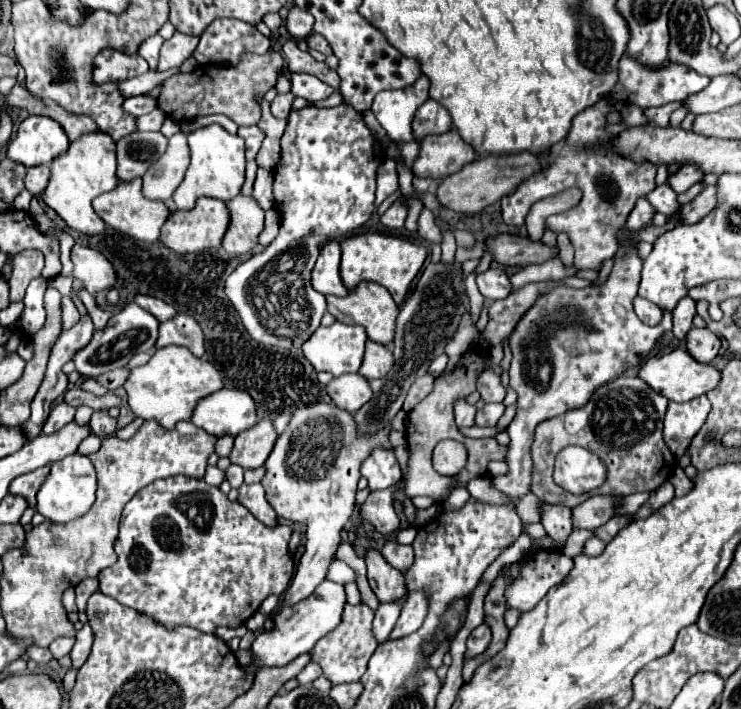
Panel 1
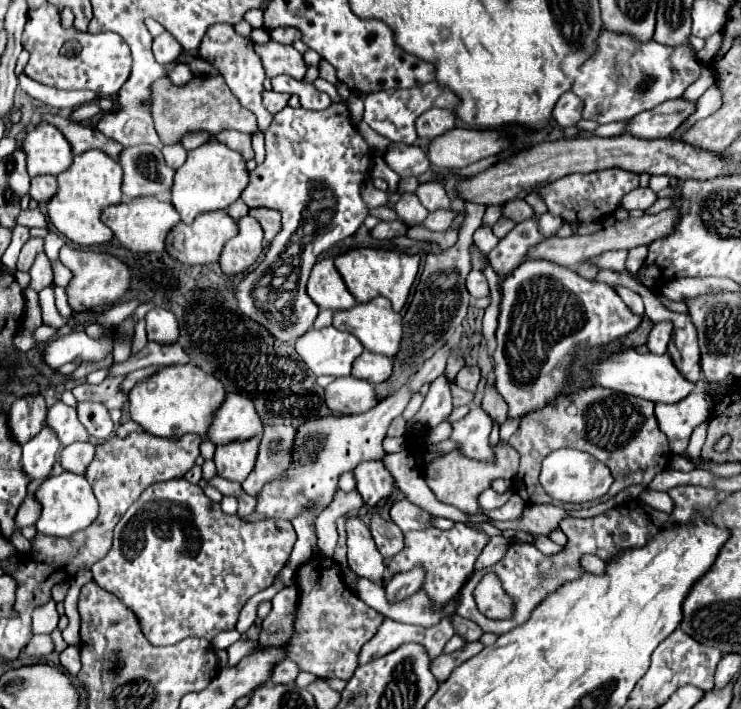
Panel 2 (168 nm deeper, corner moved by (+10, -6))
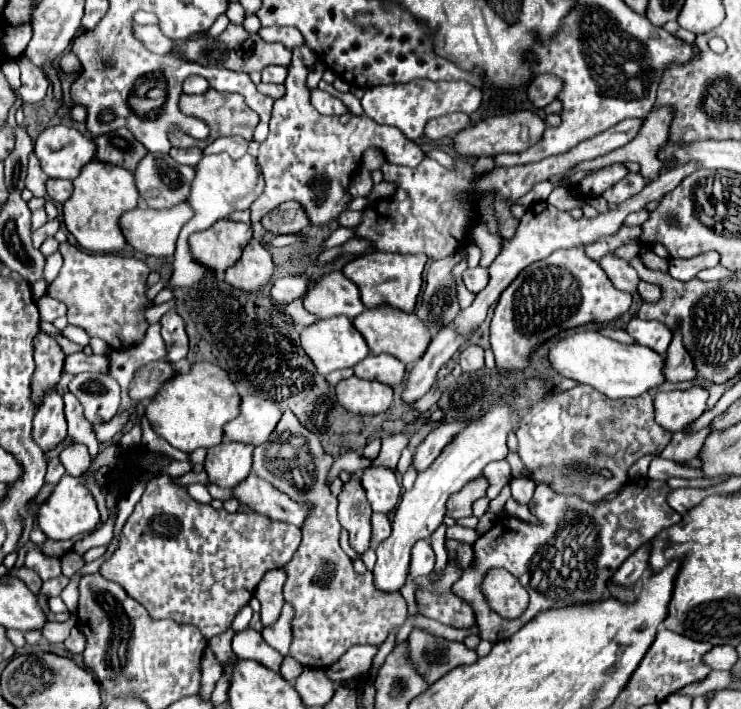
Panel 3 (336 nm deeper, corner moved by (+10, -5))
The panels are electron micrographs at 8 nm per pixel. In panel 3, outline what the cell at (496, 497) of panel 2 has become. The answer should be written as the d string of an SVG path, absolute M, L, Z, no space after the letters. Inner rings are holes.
M505 459L501 462L488 464L483 470L483 475L486 476L489 483L486 496L488 496L490 500L494 500L494 498L500 494L502 486L509 484L512 479L510 465Z

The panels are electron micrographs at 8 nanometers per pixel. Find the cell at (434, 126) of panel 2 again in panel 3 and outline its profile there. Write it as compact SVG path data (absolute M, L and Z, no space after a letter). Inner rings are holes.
M456 112L456 114L446 114L446 116L440 116L440 118L432 118L426 128L424 128L424 134L432 140L436 138L442 138L442 136L454 136L456 132L460 132L462 128L466 128L470 122L468 114L464 112Z

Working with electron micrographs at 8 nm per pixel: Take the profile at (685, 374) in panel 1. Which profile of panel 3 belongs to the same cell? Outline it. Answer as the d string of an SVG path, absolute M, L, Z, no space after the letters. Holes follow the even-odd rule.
M582 330L562 336L550 348L550 362L552 368L558 370L562 376L572 378L578 384L588 384L598 392L604 392L608 398L642 396L644 392L666 382L662 354L640 344L620 344L596 330Z

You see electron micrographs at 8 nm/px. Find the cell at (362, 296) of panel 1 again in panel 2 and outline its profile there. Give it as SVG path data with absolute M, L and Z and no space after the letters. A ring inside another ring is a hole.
M376 297L374 301L368 303L358 303L356 307L348 311L336 311L334 313L334 323L336 329L340 331L350 331L360 339L364 349L380 355L388 355L390 359L400 351L400 337L402 337L402 315L392 309L392 303L384 297Z

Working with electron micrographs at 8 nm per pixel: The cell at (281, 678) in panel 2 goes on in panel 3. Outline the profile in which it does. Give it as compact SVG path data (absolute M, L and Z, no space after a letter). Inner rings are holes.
M246 628L238 634L234 634L232 638L232 650L240 660L254 660L258 664L264 664L266 668L272 668L274 672L280 670L284 656L280 652L276 652L274 648L270 648L264 638L260 636L260 632Z

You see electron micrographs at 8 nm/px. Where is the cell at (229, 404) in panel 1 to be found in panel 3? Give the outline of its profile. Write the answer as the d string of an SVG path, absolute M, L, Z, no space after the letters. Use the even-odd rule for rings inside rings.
M242 396L240 414L224 426L224 440L262 444L276 428L282 412L270 400L258 396Z

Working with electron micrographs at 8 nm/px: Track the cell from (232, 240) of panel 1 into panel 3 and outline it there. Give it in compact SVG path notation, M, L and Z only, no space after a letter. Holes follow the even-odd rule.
M252 238L244 246L242 256L236 260L236 264L226 270L224 280L240 290L256 292L262 286L270 284L272 272L274 272L274 262L270 252L264 248L260 240Z

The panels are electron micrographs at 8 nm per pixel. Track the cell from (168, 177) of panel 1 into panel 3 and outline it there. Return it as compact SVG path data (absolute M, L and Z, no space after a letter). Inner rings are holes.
M170 148L168 154L178 164L186 164L186 166L196 166L198 160L202 158L202 150L200 148Z

